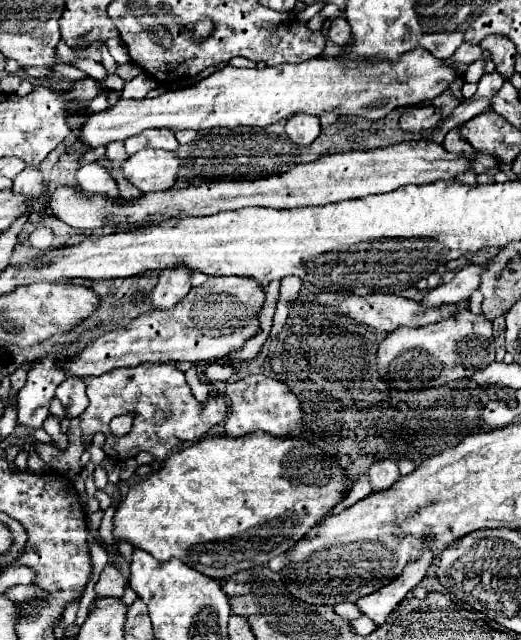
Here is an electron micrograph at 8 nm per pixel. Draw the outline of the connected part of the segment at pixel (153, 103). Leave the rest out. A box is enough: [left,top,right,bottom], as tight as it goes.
[69,48,457,152]

